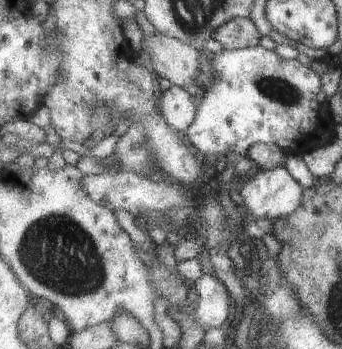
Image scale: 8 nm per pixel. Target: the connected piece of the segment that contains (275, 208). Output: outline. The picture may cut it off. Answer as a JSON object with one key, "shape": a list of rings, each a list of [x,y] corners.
{"shape":[[[286,166],[279,169],[261,169],[249,179],[241,196],[254,220],[261,217],[279,219],[295,213],[303,205],[306,189]]]}

